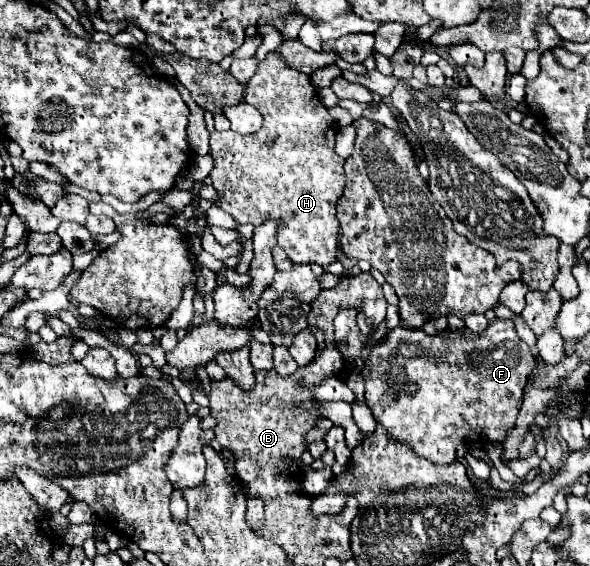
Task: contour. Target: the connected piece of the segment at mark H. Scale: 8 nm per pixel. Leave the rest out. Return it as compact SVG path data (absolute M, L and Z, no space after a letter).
M268 53L258 65L256 75L248 81L248 93L244 93L244 101L262 113L264 125L252 135L240 135L230 129L210 133L210 155L214 159L210 181L218 193L214 203L230 213L238 223L250 223L258 227L264 221L276 221L276 241L294 263L314 263L322 267L334 263L340 251L336 203L344 191L344 159L334 151L338 131L334 119L318 101L318 93L310 85L310 77L286 65L278 53Z

